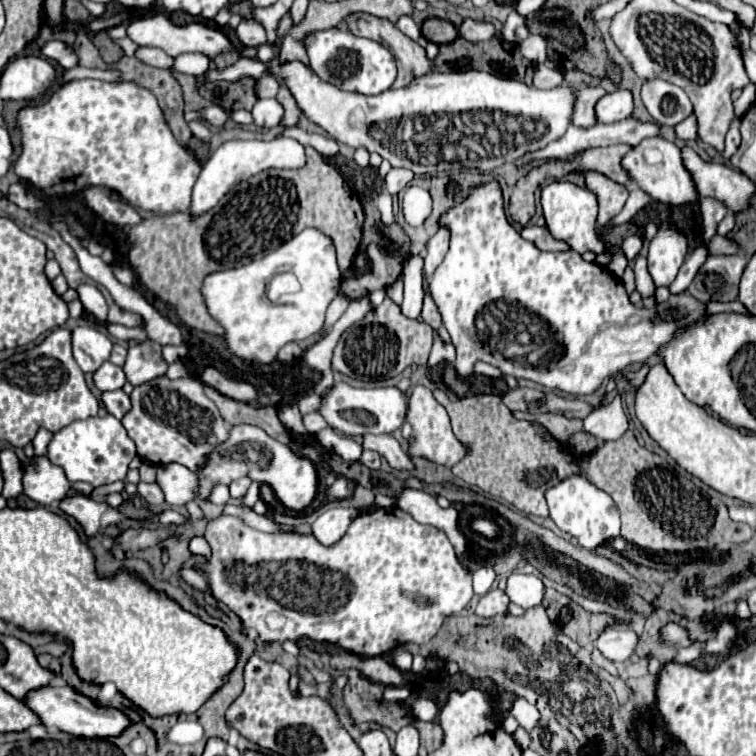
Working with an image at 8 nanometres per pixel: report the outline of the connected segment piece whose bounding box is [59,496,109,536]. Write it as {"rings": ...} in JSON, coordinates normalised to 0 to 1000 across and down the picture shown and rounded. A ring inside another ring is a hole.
{"rings":[[[89,656],[78,664],[78,672],[97,683],[112,701],[115,709],[128,709],[131,706],[131,688],[134,680],[144,672],[139,664],[126,664],[115,656]]]}

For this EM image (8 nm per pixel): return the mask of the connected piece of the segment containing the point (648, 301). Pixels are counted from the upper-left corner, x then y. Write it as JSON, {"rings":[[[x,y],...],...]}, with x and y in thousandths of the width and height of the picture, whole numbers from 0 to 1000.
{"rings":[[[843,339],[837,357],[840,357],[840,370],[843,370],[843,384],[848,386],[853,405],[856,405],[856,407],[866,405],[866,399],[864,399],[864,394],[861,394],[866,376],[861,373],[861,365],[858,365],[858,360],[856,360],[856,344],[853,344],[853,339]]]}

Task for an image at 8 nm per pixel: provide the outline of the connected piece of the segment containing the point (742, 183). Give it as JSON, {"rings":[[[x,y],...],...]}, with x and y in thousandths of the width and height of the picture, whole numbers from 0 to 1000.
{"rings":[[[901,196],[901,214],[906,214],[906,225],[911,225],[917,235],[917,246],[922,246],[922,257],[940,259],[954,265],[970,280],[988,275],[991,262],[999,254],[999,243],[980,228],[959,220],[933,214],[917,196]]]}

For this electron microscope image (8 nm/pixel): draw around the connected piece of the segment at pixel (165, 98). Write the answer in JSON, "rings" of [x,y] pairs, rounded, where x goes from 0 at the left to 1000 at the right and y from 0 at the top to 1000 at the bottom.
{"rings":[[[163,74],[147,90],[157,90],[163,95],[160,106],[179,108],[179,111],[200,119],[208,127],[210,140],[213,140],[226,172],[229,172],[229,180],[234,183],[234,188],[239,193],[247,196],[255,177],[253,177],[250,164],[242,156],[239,116],[234,111],[234,106],[226,101],[226,95],[194,87],[194,85],[184,82],[181,77],[171,77],[171,74]]]}

